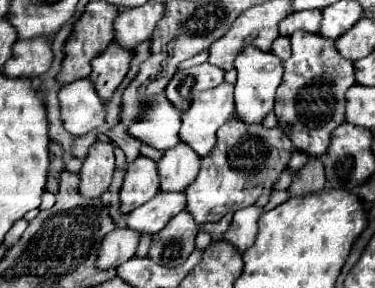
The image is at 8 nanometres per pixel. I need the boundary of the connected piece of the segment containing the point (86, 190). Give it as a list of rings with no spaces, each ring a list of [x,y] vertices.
[[[95,141],[89,147],[89,155],[83,161],[83,169],[79,173],[79,193],[83,197],[101,197],[109,183],[115,169],[115,155],[113,143]]]

